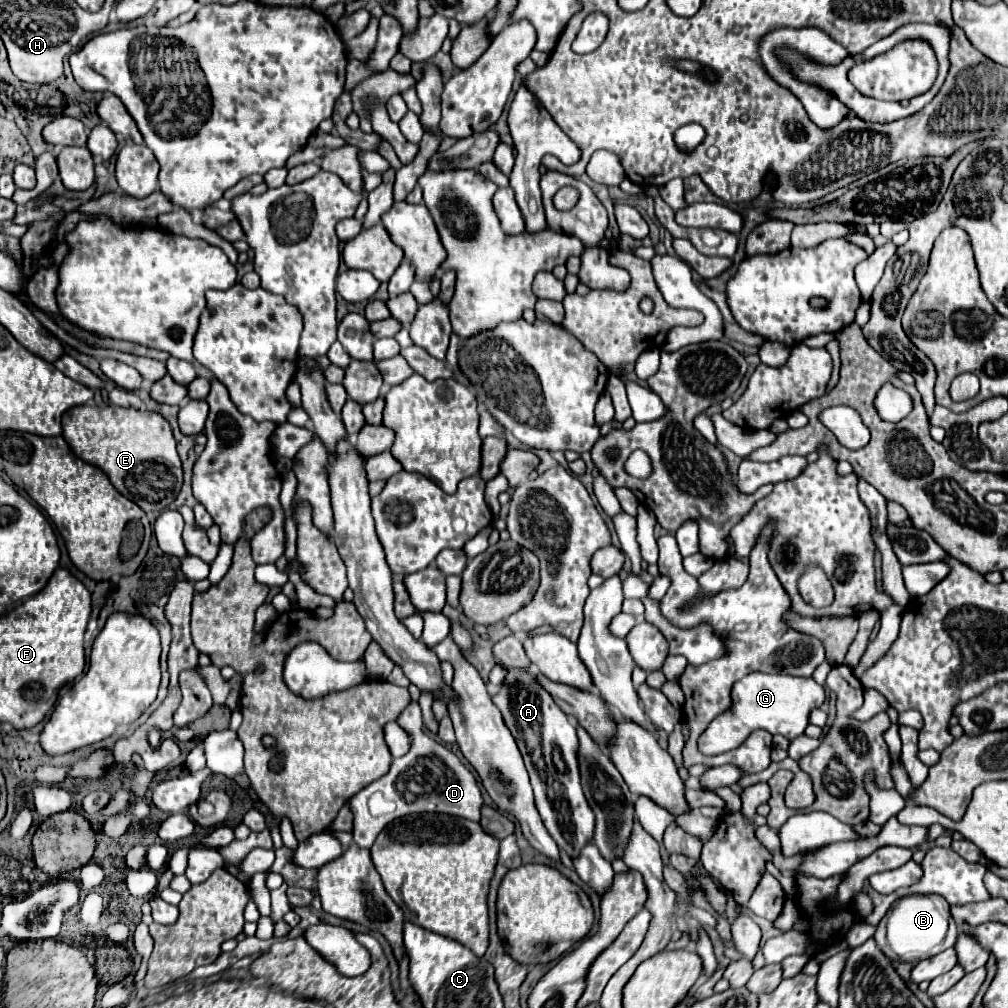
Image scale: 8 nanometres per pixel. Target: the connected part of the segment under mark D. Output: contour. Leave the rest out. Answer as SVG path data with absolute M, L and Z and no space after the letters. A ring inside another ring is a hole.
M411 700L397 720L411 736L411 750L405 756L393 760L389 774L371 782L359 794L347 800L353 812L353 840L361 848L371 848L379 832L389 822L409 814L427 814L427 812L449 814L449 816L459 816L473 822L479 822L481 818L483 796L475 776L451 750L447 750L443 744L439 744L437 740L433 740L429 734L423 732L421 720L423 718L421 718L419 702ZM429 774L435 774L435 780Z

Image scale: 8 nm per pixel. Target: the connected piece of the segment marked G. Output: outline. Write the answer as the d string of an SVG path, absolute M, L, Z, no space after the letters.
M753 672L733 684L733 708L719 718L715 718L709 728L703 732L703 754L719 754L737 748L753 730L761 728L769 734L783 734L793 740L801 736L809 724L809 714L815 708L821 708L825 702L825 688L819 686L811 676L787 676L787 674L763 674Z

